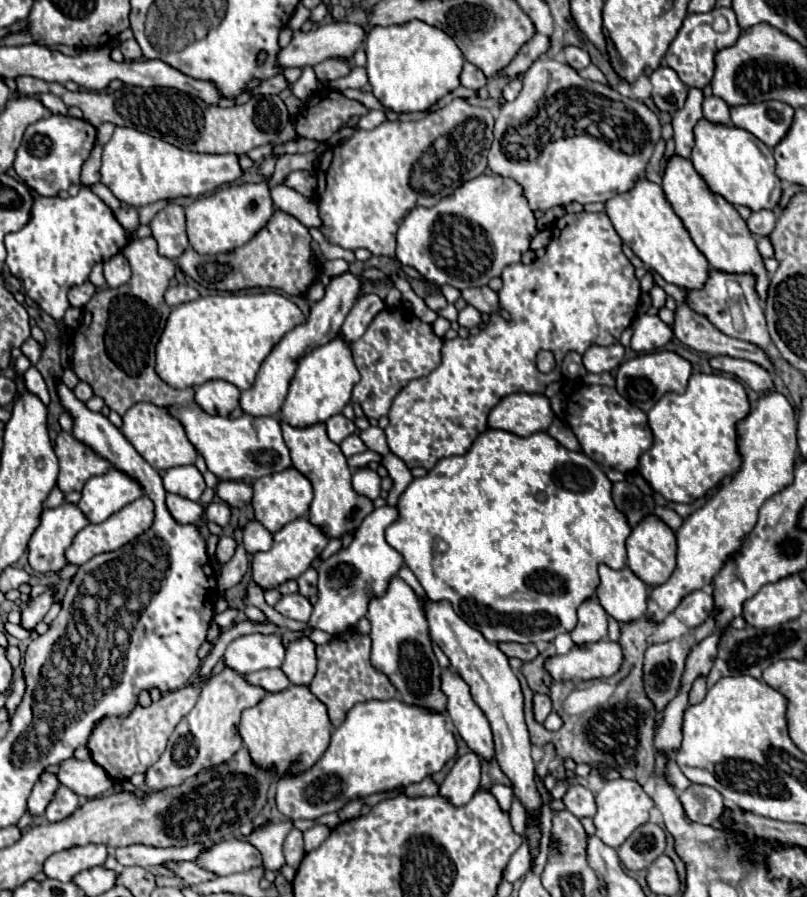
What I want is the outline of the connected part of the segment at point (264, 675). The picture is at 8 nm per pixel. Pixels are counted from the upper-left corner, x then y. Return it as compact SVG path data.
M279 668L275 670L259 670L259 672L251 672L245 676L245 682L253 684L253 686L261 686L265 692L283 692L289 686L287 676L283 676L283 672Z

